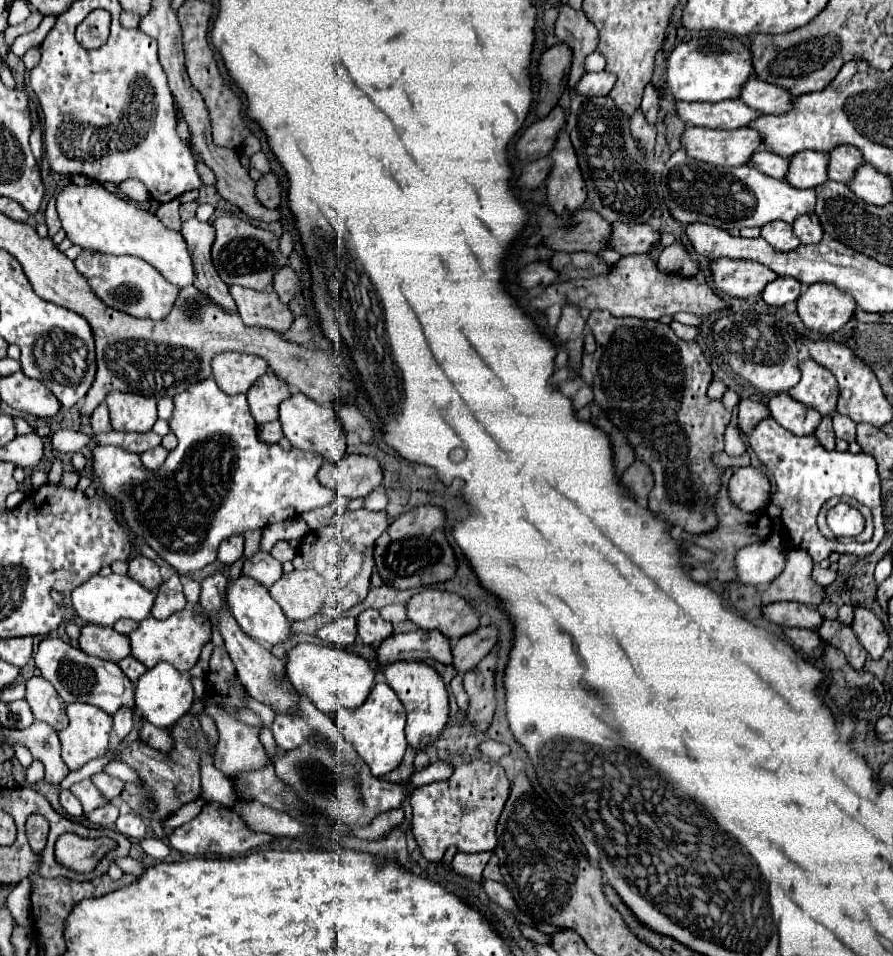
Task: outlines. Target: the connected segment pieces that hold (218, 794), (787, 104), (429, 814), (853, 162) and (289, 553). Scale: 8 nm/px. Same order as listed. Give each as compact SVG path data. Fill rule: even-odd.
M206 755L202 759L202 799L220 801L228 807L232 807L236 803L236 791L234 791L232 779L214 767L210 755ZM206 787L208 787L208 791L206 791Z
M750 79L744 85L740 99L748 107L758 109L762 113L788 113L788 109L792 109L792 101L796 97L792 93L788 93L788 89L784 89L784 87L764 83L760 79Z
M454 755L450 761L454 765L454 775L448 781L418 787L412 793L412 801L410 801L412 811L414 811L412 833L418 841L418 847L422 849L422 855L428 861L440 861L444 851L450 845L454 845L458 851L464 851L464 853L494 851L496 849L496 823L498 823L498 817L500 817L504 803L508 799L508 793L510 793L510 781L506 779L506 773L498 763L482 761L482 759L464 763L464 759L458 755Z
M840 145L830 153L828 179L838 183L848 183L856 175L856 169L864 163L862 153L852 145Z
M278 541L274 547L272 547L272 551L270 551L278 561L292 561L292 557L294 557L294 549L290 547L290 543L288 541Z

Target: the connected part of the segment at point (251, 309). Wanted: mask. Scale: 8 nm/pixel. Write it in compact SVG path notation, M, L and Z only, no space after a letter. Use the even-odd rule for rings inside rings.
M230 287L230 295L238 305L238 313L246 325L260 325L278 333L290 329L294 317L276 293L272 291L254 291L246 287ZM248 321L262 321L262 323L248 323Z

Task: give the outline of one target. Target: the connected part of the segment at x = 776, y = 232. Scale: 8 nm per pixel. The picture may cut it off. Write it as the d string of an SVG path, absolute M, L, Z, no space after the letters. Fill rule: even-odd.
M772 221L772 225L764 225L762 237L778 251L792 251L800 245L800 239L792 233L792 227L784 221Z

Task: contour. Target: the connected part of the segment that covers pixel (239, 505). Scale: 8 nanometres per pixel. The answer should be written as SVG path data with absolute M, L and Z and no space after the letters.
M212 377L174 397L174 411L168 425L178 439L178 447L168 453L162 469L148 471L144 469L140 455L120 447L98 445L94 449L94 477L100 481L106 495L112 495L122 503L124 521L130 531L142 537L178 571L198 571L208 563L214 563L218 545L232 535L244 535L244 531L254 529L262 531L266 525L330 505L336 497L316 479L316 471L322 465L318 453L300 449L284 451L280 445L260 441L246 395L226 395Z

